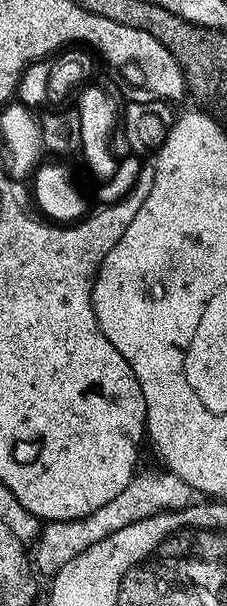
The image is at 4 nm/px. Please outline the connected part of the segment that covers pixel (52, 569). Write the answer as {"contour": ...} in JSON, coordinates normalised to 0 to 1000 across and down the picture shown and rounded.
{"contour":[[[736,776],[705,779],[604,777],[581,794],[515,815],[498,825],[467,828],[467,835],[432,835],[396,848],[339,858],[220,858],[181,870],[176,888],[150,898],[150,937],[181,952],[225,954],[273,941],[344,914],[361,914],[414,894],[449,894],[502,875],[537,875],[537,868],[573,868],[590,861],[626,861],[626,855],[661,855],[678,848],[718,845],[780,845],[833,838],[846,832],[877,832],[890,815],[837,795],[802,795],[784,782]]]}

